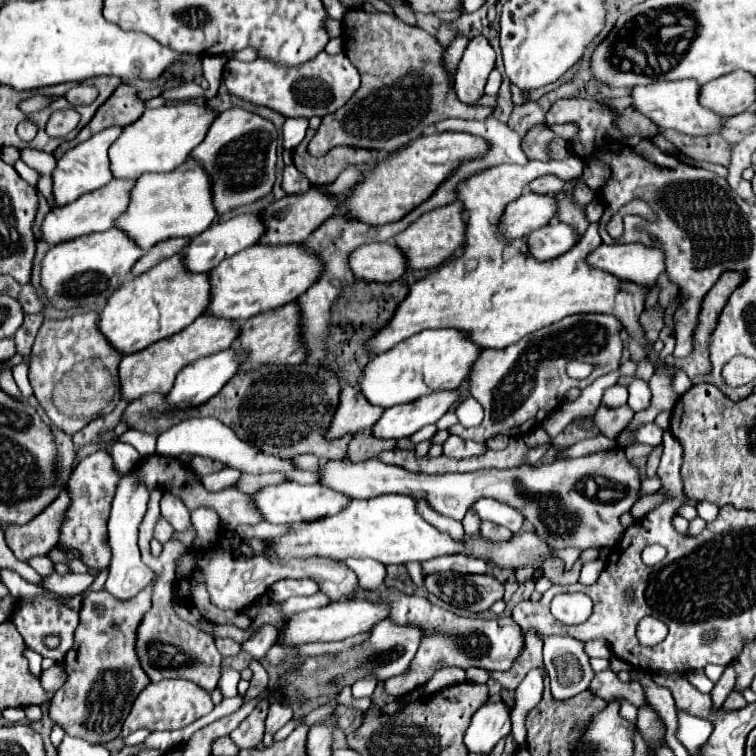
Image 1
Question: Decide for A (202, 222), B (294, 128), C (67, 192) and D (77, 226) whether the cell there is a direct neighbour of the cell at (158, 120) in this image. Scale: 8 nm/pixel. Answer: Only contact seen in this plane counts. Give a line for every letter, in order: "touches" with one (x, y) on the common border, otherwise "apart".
A: touches (162, 172)
B: apart
C: touches (108, 157)
D: touches (124, 179)

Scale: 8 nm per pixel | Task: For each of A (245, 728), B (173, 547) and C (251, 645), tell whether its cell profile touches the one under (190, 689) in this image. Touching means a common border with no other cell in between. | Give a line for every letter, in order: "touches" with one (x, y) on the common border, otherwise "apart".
A: apart
B: touches (183, 679)
C: apart

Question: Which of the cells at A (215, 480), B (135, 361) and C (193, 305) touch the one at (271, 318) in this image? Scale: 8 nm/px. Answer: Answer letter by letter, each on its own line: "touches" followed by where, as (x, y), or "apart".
A: apart
B: touches (236, 335)
C: apart

